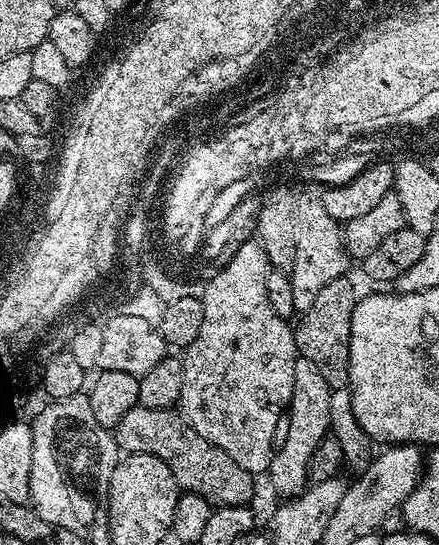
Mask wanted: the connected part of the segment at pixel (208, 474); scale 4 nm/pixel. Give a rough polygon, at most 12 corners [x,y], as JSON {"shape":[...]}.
{"shape":[[135,406],[120,451],[152,454],[180,491],[245,506],[256,479],[174,409]]}

